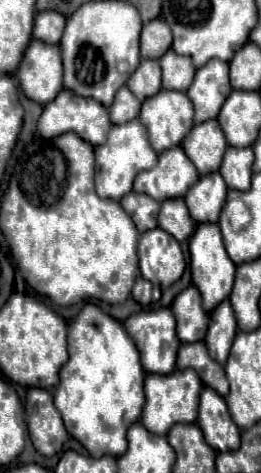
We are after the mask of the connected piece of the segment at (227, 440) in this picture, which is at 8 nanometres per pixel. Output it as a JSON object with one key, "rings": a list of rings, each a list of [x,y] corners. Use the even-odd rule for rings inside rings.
{"rings":[[[203,388],[199,396],[199,428],[203,430],[205,442],[217,452],[229,452],[239,448],[241,430],[231,420],[223,396],[213,388]]]}

